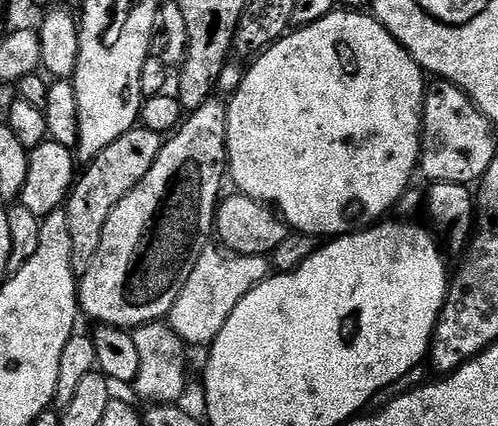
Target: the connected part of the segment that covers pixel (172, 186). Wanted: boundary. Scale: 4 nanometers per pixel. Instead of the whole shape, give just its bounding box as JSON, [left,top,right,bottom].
[78,97,228,329]

